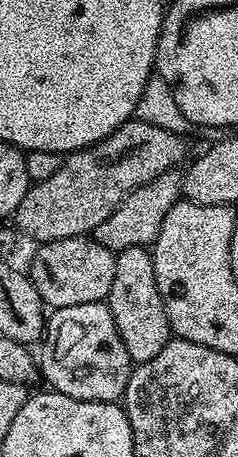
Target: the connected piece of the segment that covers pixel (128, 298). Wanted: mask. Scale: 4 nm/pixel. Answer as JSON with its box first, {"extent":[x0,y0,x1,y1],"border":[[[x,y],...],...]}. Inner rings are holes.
{"extent":[105,245,172,363],"border":[[[141,245],[117,250],[116,275],[112,279],[112,291],[107,295],[105,304],[110,307],[110,314],[116,323],[116,331],[124,343],[124,351],[128,351],[131,362],[141,363],[148,359],[156,359],[156,355],[160,355],[160,351],[164,351],[166,344],[172,340],[168,315],[164,311],[164,303],[156,283],[154,258],[147,246]]]}

